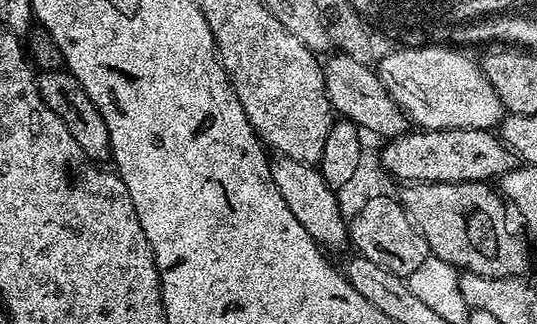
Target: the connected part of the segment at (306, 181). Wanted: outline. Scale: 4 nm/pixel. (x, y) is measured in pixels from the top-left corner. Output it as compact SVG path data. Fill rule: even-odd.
M275 155L270 160L270 177L272 182L276 182L276 190L280 190L284 203L288 210L292 210L296 222L300 222L300 226L308 230L317 244L326 250L342 248L348 244L348 220L341 214L335 189L326 183L315 165L301 164L296 162L296 158Z

